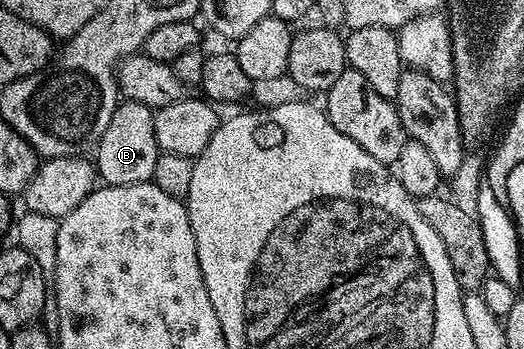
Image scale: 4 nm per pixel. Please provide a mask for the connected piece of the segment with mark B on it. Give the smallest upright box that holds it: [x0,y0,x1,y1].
[95,99,159,186]

